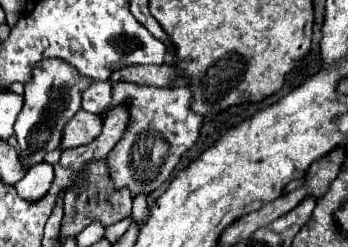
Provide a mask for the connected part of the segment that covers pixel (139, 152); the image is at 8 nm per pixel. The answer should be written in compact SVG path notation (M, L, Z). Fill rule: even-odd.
M115 82L111 96L113 100L109 110L119 104L129 106L129 124L123 132L123 138L107 156L109 178L115 190L127 188L131 198L151 194L171 176L183 152L195 144L203 116L191 112L191 92L187 88L151 88Z

